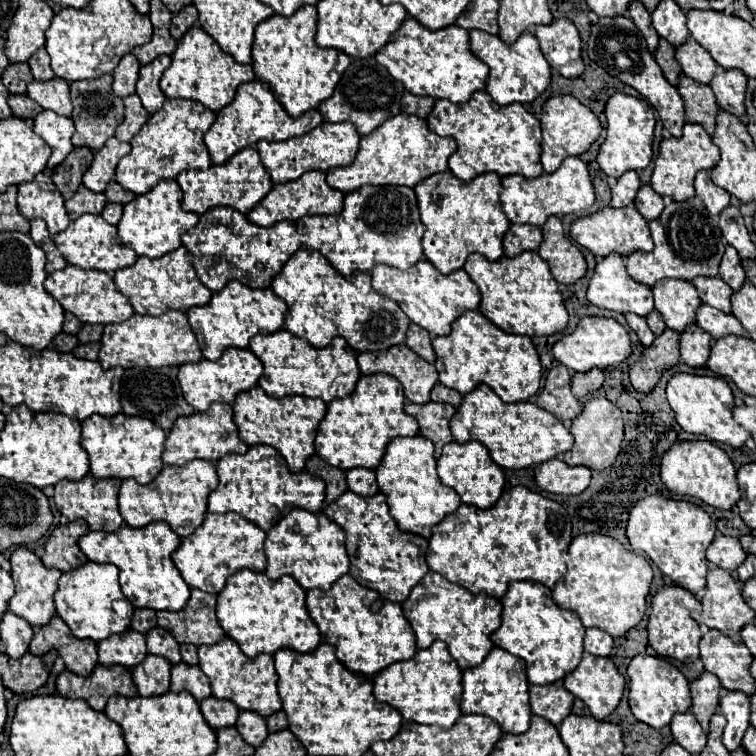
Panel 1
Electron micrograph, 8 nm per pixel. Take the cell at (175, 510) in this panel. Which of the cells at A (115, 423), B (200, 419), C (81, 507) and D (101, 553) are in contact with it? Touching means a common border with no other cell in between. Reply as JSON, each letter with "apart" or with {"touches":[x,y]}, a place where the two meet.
{"A":{"touches":[145,483]},"B":{"touches":[190,461]},"C":{"touches":[117,504]},"D":{"touches":[156,521]}}

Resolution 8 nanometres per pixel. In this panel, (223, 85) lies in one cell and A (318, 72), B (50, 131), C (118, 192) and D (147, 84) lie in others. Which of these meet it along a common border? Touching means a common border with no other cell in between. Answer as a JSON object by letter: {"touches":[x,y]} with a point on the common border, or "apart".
{"A":{"touches":[254,71]},"B":"apart","C":"apart","D":{"touches":[162,75]}}

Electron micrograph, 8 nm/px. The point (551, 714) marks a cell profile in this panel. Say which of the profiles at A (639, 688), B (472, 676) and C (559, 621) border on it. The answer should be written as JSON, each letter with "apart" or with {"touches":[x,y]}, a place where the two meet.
{"A":"apart","B":{"touches":[529,700]},"C":{"touches":[546,684]}}

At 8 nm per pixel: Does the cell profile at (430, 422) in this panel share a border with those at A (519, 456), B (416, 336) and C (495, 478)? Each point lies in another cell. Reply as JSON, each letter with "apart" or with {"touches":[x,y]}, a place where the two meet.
{"A":{"touches":[449,425]},"B":"apart","C":{"touches":[443,447]}}

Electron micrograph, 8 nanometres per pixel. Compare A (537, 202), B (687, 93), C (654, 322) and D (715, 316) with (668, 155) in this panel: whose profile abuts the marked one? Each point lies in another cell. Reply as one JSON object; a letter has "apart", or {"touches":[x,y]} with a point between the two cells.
{"A":"apart","B":{"touches":[701,126]},"C":"apart","D":"apart"}

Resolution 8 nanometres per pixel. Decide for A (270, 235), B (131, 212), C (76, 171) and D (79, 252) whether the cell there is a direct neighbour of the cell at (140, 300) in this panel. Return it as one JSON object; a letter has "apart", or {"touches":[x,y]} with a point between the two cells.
{"A":{"touches":[195,269]},"B":{"touches":[161,255]},"C":"apart","D":{"touches":[126,266]}}

